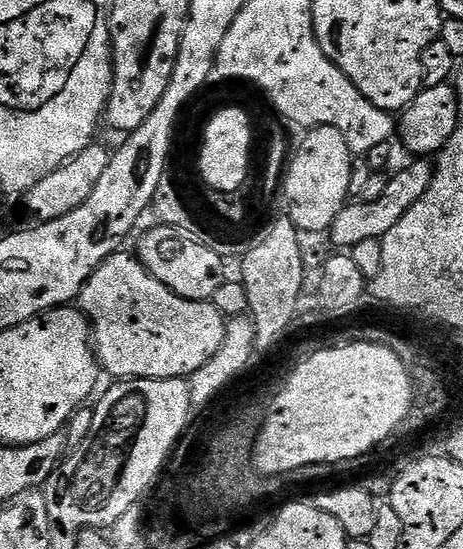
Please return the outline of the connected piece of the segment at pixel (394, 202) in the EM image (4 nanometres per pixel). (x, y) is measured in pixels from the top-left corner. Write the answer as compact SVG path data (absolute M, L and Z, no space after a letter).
M418 157L406 170L399 171L397 175L394 173L390 177L387 188L383 188L383 196L379 196L379 200L350 201L341 209L339 216L335 216L333 227L327 231L327 238L330 238L337 248L352 248L362 240L385 238L387 232L391 232L391 228L395 228L395 224L399 224L399 220L407 216L407 208L411 208L411 204L415 204L415 200L419 200L419 196L427 192L433 179L433 168L434 163L428 157Z

